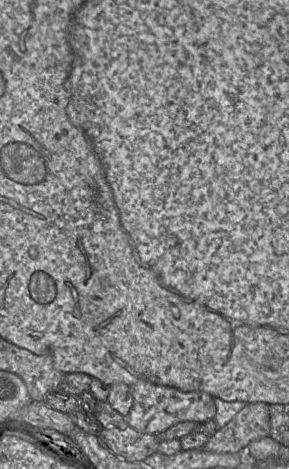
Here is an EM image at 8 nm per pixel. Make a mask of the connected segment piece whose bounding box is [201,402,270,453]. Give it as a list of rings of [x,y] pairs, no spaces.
[[[263,402],[248,403],[201,449],[212,453],[240,453],[250,442],[270,436],[269,407]]]

